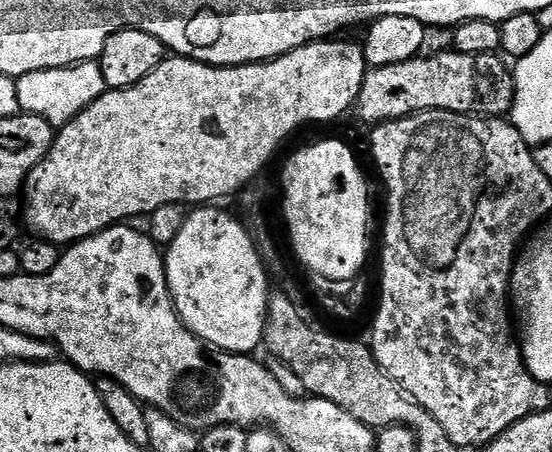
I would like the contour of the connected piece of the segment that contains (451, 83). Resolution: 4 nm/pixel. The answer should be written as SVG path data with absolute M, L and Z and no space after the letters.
M456 49L418 57L399 65L369 67L355 112L368 125L389 123L420 111L450 111L478 117L505 117L512 112L517 90L510 64L500 54L468 55Z

